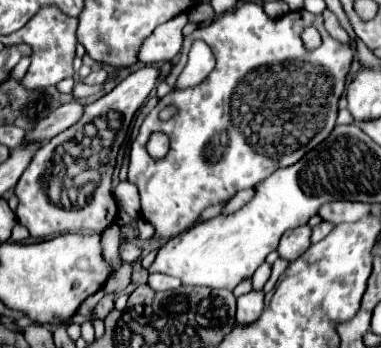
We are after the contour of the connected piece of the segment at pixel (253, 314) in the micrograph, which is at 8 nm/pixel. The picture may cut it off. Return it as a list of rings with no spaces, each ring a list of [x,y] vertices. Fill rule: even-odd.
[[[252,291],[248,295],[238,297],[238,311],[236,311],[236,325],[246,327],[252,325],[260,319],[264,311],[264,293],[262,291]]]

